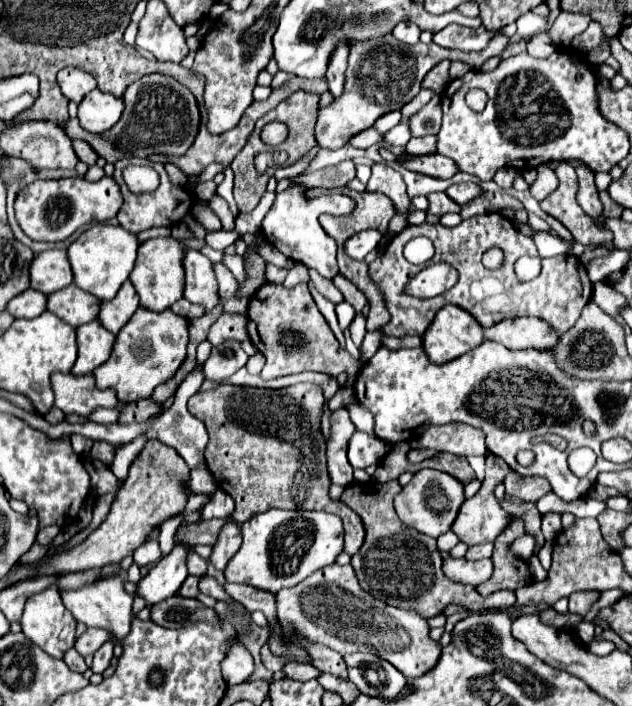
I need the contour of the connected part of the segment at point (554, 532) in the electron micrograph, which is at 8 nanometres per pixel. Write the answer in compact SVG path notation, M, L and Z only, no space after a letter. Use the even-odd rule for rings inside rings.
M548 513L542 517L542 532L546 540L554 540L562 530L561 516Z

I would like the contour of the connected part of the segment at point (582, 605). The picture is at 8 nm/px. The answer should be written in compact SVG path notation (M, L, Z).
M574 592L568 600L568 608L572 614L578 614L578 616L586 616L586 612L590 610L590 606L598 600L598 592Z

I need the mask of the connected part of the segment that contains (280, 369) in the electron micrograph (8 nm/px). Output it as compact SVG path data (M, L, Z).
M264 284L252 296L248 306L248 336L266 358L266 366L260 372L264 380L306 370L324 372L328 376L338 376L342 372L356 376L360 372L360 362L354 360L350 352L338 344L334 332L312 300L306 284L298 284L292 290L286 290L280 284Z

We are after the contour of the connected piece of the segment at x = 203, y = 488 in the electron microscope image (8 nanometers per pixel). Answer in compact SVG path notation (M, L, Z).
M198 464L196 468L190 470L190 488L196 494L212 494L216 492L216 480L212 472L206 468L206 464Z

